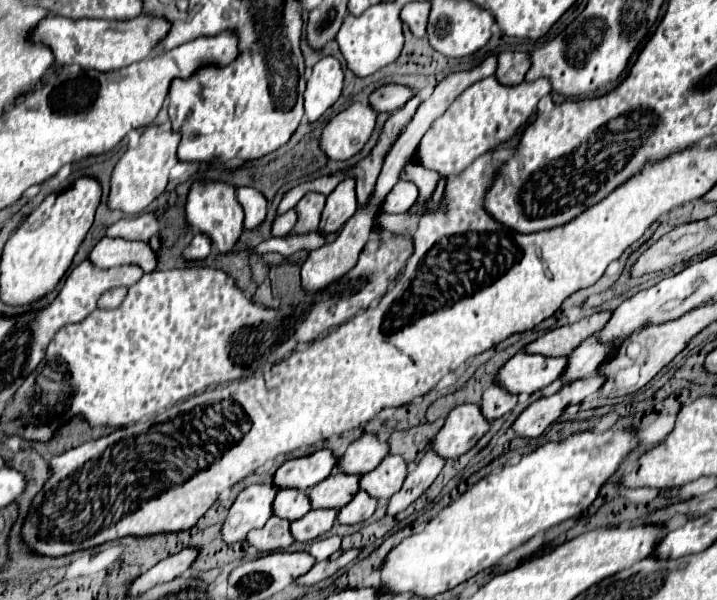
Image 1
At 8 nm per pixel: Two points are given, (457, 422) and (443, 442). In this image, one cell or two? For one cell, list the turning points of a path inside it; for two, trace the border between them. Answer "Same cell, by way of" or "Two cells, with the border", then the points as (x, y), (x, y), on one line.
Same cell, by way of (448, 432)

